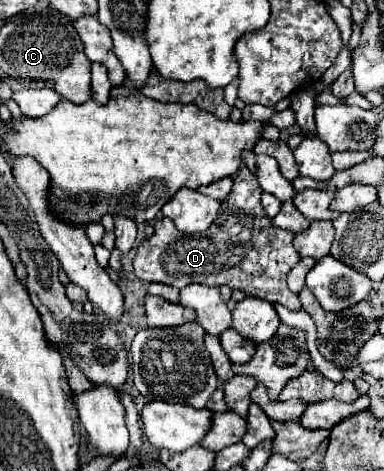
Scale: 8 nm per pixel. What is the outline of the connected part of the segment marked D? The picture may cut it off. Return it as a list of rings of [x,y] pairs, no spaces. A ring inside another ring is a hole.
[[[240,167],[234,177],[230,195],[220,203],[220,215],[202,233],[180,233],[174,223],[160,217],[154,223],[152,237],[144,239],[134,257],[134,273],[142,281],[166,283],[176,289],[184,289],[190,283],[204,283],[210,287],[228,285],[240,289],[248,297],[258,297],[270,305],[284,305],[286,309],[300,311],[300,299],[288,291],[286,275],[300,261],[298,251],[292,247],[294,233],[276,229],[266,221],[272,221],[260,205],[262,189],[256,175],[248,167]]]

